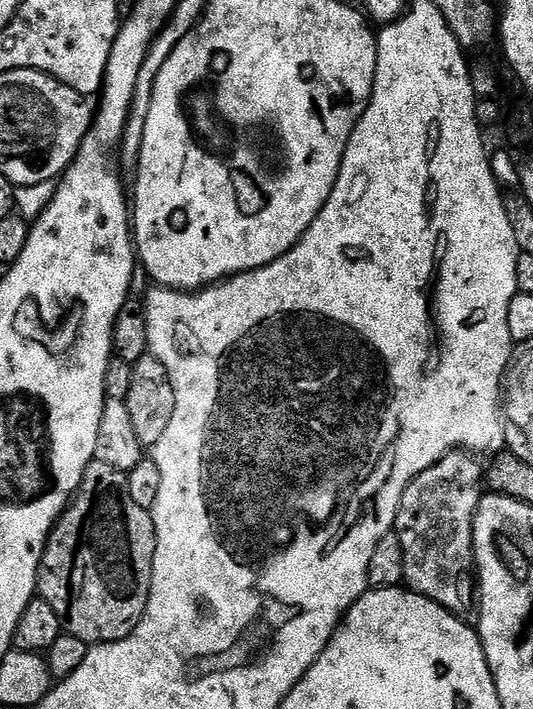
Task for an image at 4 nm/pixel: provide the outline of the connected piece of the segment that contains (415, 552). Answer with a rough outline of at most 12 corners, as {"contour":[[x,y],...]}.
{"contour":[[448,452],[406,486],[404,584],[461,618],[478,604],[482,468]]}

